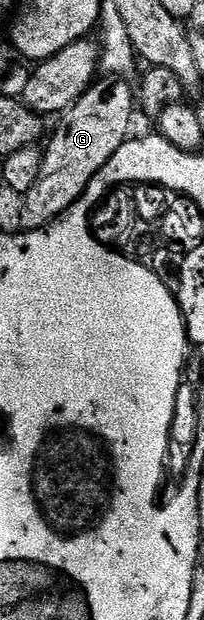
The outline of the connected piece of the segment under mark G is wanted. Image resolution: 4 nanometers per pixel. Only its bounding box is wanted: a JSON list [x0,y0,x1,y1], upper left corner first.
[20,79,136,230]

